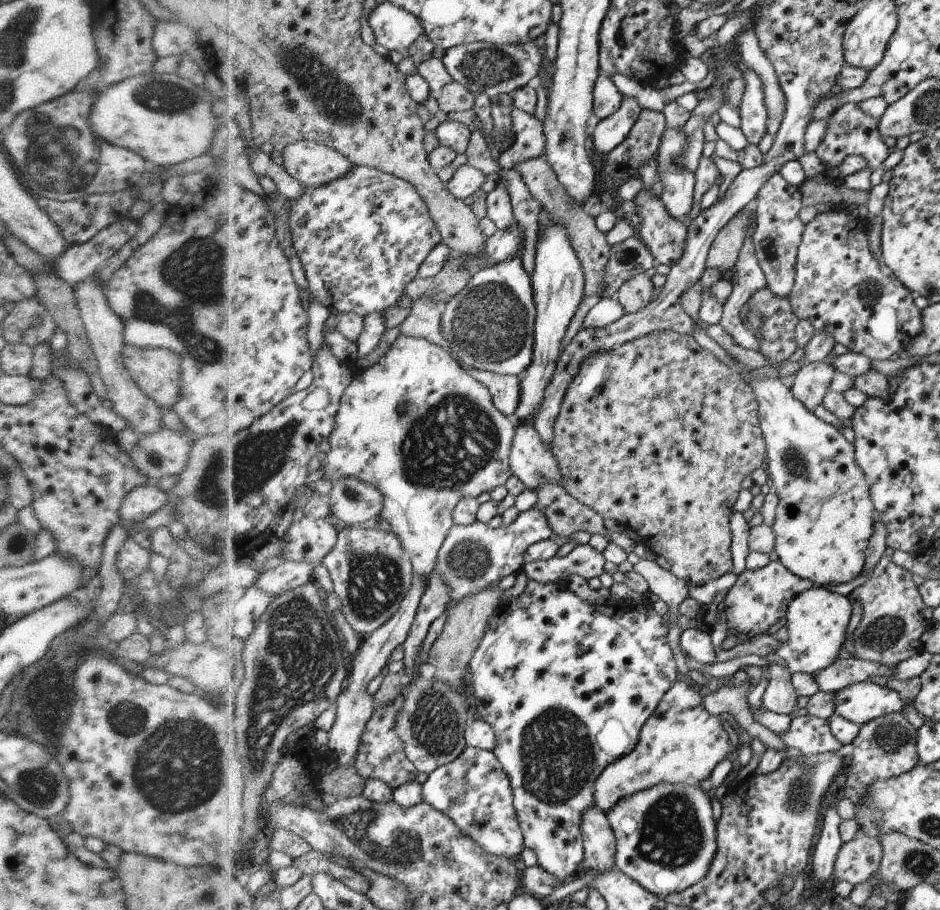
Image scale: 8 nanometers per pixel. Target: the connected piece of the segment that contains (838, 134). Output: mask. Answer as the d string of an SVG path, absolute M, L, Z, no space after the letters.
M847 103L840 106L829 118L829 128L823 144L818 146L815 154L823 161L826 169L834 169L842 165L846 158L857 155L863 157L870 169L878 169L889 156L892 149L882 141L879 132L880 118L872 118L866 114L859 103Z

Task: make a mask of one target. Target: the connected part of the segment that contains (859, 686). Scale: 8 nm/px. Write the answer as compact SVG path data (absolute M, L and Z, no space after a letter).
M872 681L857 683L835 694L835 714L862 726L879 717L903 714L906 704L900 694Z

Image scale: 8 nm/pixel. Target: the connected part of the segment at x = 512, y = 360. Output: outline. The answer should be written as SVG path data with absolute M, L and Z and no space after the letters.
M520 257L474 274L468 287L444 309L444 335L466 368L517 376L534 361L535 292Z

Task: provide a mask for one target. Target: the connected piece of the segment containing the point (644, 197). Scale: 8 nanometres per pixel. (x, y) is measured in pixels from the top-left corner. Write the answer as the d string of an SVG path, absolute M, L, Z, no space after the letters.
M642 190L634 199L642 228L637 236L646 244L658 265L672 267L683 258L688 237L688 224L668 214L654 194Z

